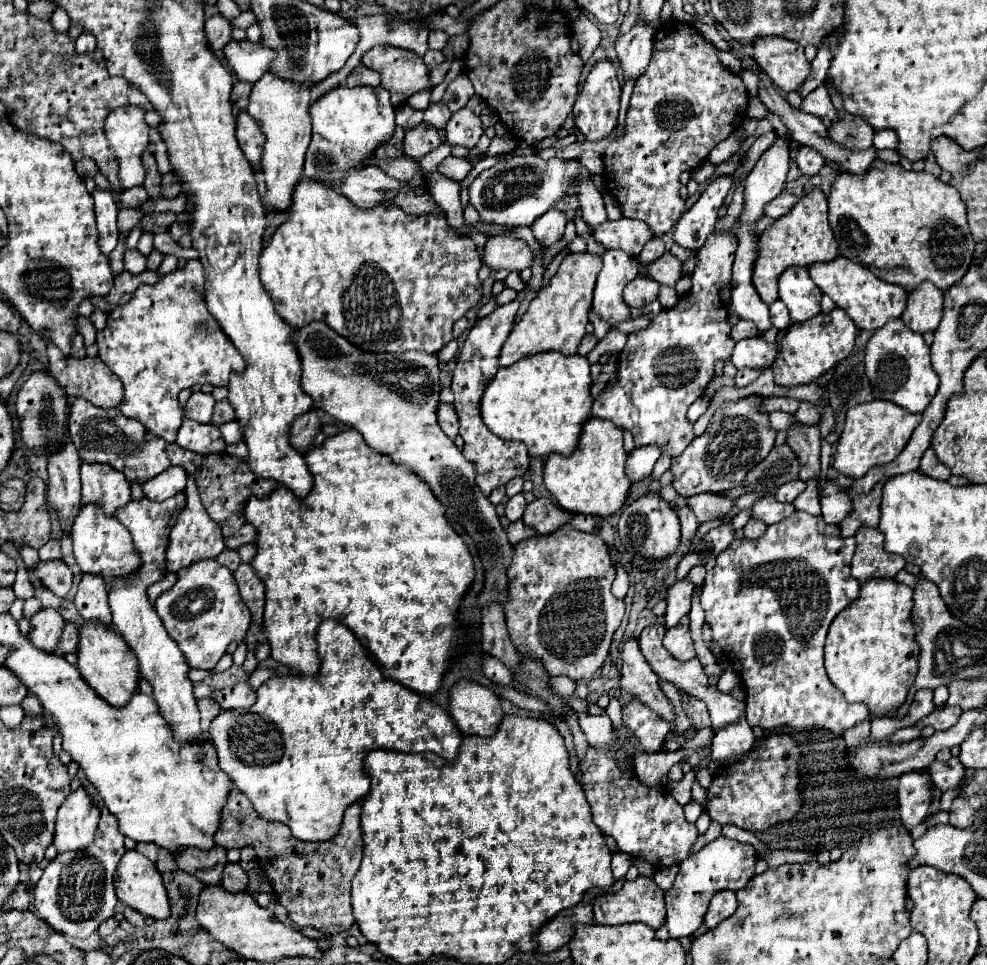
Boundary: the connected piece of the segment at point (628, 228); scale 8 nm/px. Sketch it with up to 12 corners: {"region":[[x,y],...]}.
{"region":[[608,220],[594,230],[604,248],[638,256],[650,238],[644,222]]}

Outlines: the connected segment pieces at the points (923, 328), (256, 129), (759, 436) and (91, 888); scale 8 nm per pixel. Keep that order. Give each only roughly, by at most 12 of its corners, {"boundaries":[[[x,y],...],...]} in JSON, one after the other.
{"boundaries":[[[924,282],[908,294],[902,322],[918,334],[942,320],[944,294]],[[248,112],[236,118],[236,138],[254,172],[262,170],[264,134]],[[764,396],[726,402],[672,460],[678,494],[726,492],[776,440]],[[102,808],[94,842],[60,852],[34,886],[38,916],[88,938],[116,912],[124,852]]]}

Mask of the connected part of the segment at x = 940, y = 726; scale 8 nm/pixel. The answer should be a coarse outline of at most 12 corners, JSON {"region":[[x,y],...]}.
{"region":[[960,706],[936,708],[913,726],[921,730],[948,730],[962,714]]}

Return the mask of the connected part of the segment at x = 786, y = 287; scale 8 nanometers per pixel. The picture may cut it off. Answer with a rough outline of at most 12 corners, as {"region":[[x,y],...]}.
{"region":[[808,268],[784,270],[780,300],[792,322],[822,312]]}

